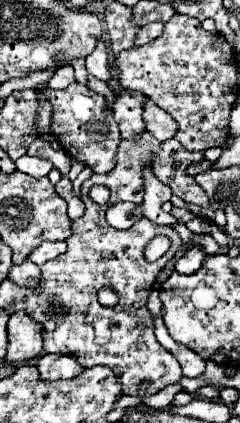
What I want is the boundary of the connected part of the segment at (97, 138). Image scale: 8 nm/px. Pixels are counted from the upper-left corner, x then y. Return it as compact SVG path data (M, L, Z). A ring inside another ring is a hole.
M72 82L64 90L44 90L50 104L54 106L52 114L52 136L62 144L64 152L74 160L84 162L92 172L104 174L116 166L116 148L122 142L120 130L112 118L112 110L106 104L106 98L92 92L88 86Z

